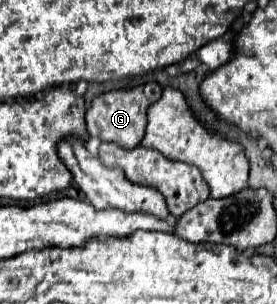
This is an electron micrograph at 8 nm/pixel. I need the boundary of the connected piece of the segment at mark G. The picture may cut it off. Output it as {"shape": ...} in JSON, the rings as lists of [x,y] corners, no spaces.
{"shape":[[[150,81],[134,89],[118,89],[118,91],[96,95],[86,111],[88,133],[102,141],[114,141],[126,149],[138,147],[146,131],[146,111],[154,101],[160,99],[160,95],[162,95],[162,87],[156,81]]]}

